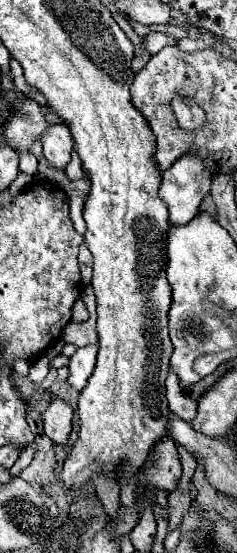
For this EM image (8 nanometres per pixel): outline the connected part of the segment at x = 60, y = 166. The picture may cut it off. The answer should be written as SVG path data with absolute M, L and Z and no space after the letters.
M53 124L43 134L43 156L51 170L65 170L73 152L73 138L65 124Z

